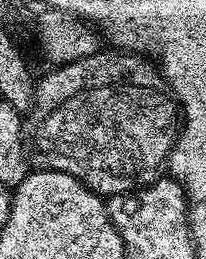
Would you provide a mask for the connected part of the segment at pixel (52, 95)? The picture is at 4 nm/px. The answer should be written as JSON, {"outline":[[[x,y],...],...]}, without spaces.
{"outline":[[[97,50],[78,62],[61,64],[53,67],[44,77],[36,80],[36,97],[32,100],[32,106],[28,109],[22,120],[22,135],[24,138],[24,151],[26,160],[33,169],[46,172],[61,172],[78,178],[87,188],[95,192],[101,198],[109,196],[122,196],[130,192],[147,188],[158,179],[161,179],[168,163],[168,157],[172,155],[172,148],[176,144],[178,135],[178,104],[174,99],[165,79],[160,74],[160,69],[153,61],[136,55],[135,52],[123,50]]]}

